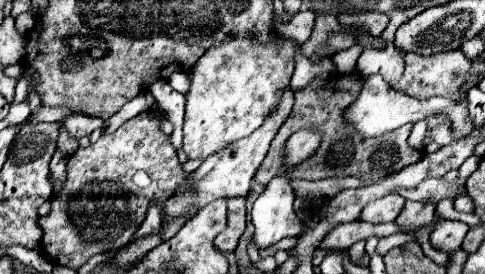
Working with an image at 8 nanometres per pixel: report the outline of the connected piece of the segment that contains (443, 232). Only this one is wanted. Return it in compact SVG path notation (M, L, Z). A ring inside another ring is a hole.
M439 220L435 224L435 230L431 232L431 246L435 250L453 254L457 248L461 248L461 242L463 242L467 230L469 230L469 226L463 222Z

